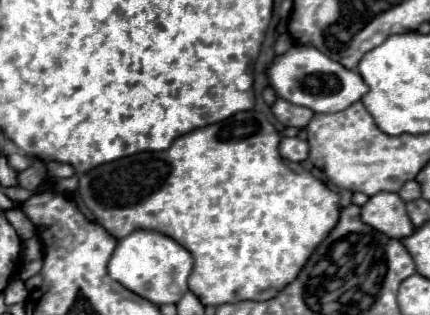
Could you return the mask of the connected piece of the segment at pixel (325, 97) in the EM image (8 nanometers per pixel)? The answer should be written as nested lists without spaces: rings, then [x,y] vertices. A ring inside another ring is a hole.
[[[294,45],[290,47],[282,57],[274,57],[270,69],[268,69],[268,79],[274,91],[294,103],[312,109],[314,113],[338,113],[360,101],[364,93],[368,93],[368,85],[364,85],[362,77],[358,71],[350,71],[342,67],[338,61],[332,61],[328,55],[320,53],[314,47],[304,47],[304,45]]]

